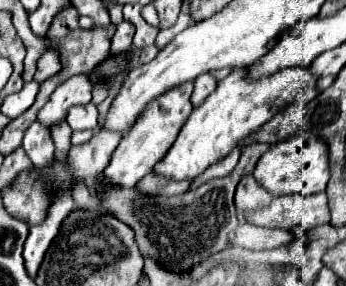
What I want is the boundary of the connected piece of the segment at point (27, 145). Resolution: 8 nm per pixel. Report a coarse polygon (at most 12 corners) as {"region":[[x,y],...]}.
{"region":[[34,122],[22,148],[40,172],[52,166],[50,130]]}

